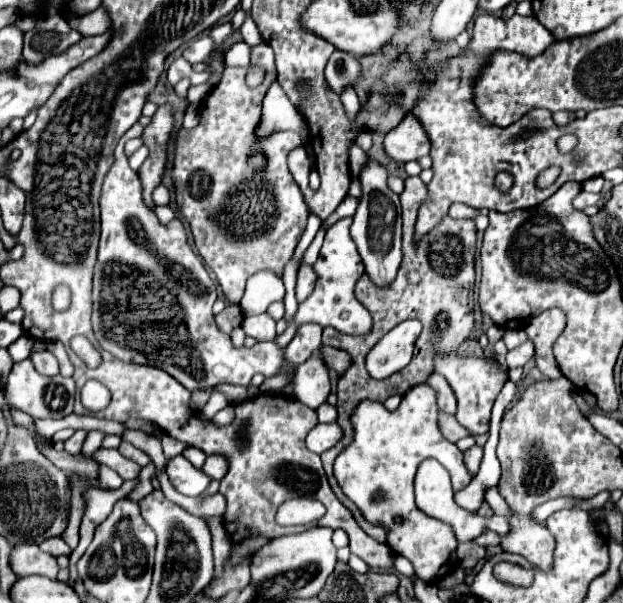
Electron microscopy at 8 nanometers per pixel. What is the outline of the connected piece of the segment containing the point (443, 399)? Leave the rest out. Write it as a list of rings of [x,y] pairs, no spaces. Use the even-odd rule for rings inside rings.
[[[432,374],[428,384],[432,388],[436,388],[438,392],[438,408],[446,414],[456,414],[456,398],[454,398],[454,390],[450,390],[450,384],[446,382],[446,378],[442,378],[440,374]]]

